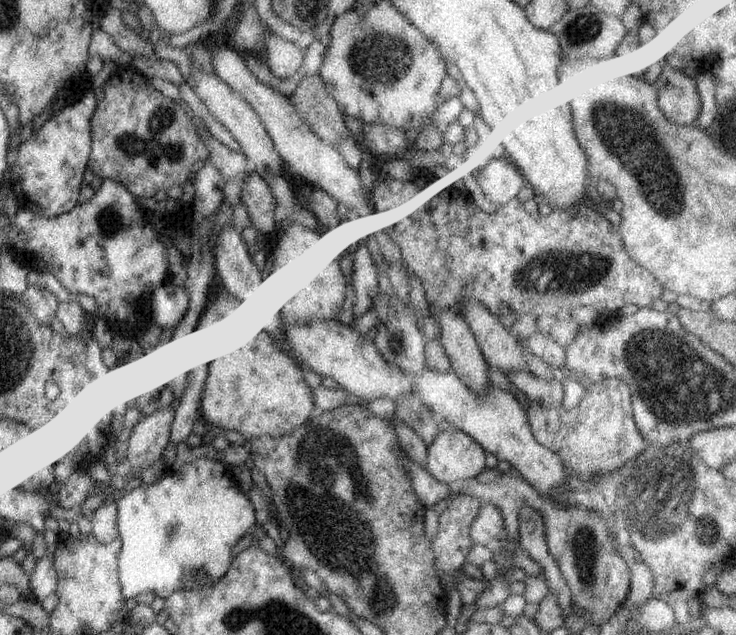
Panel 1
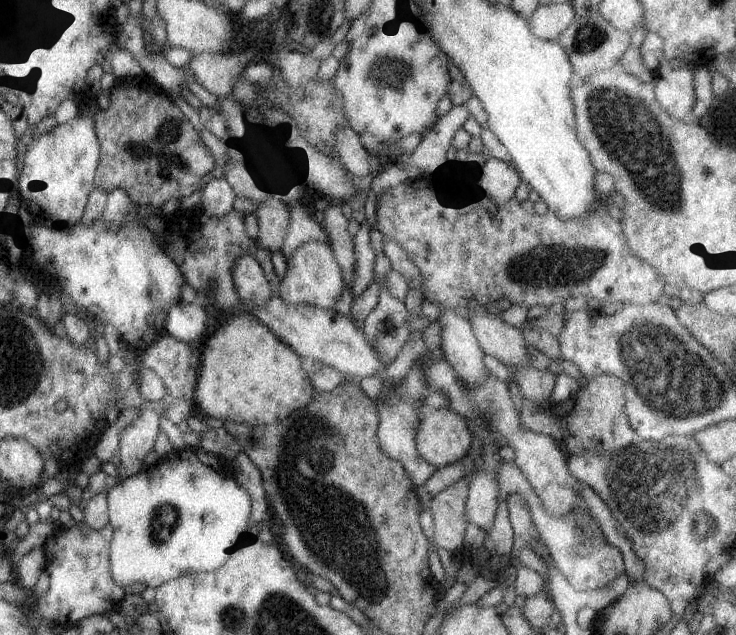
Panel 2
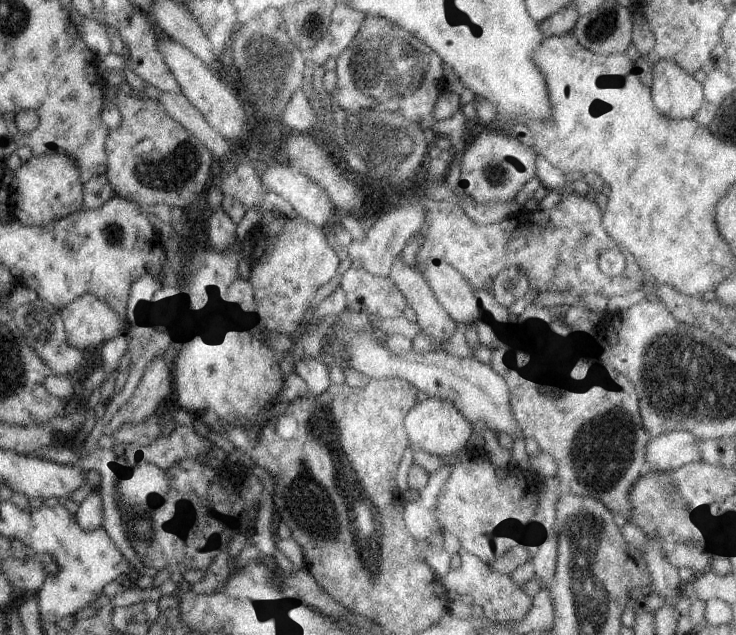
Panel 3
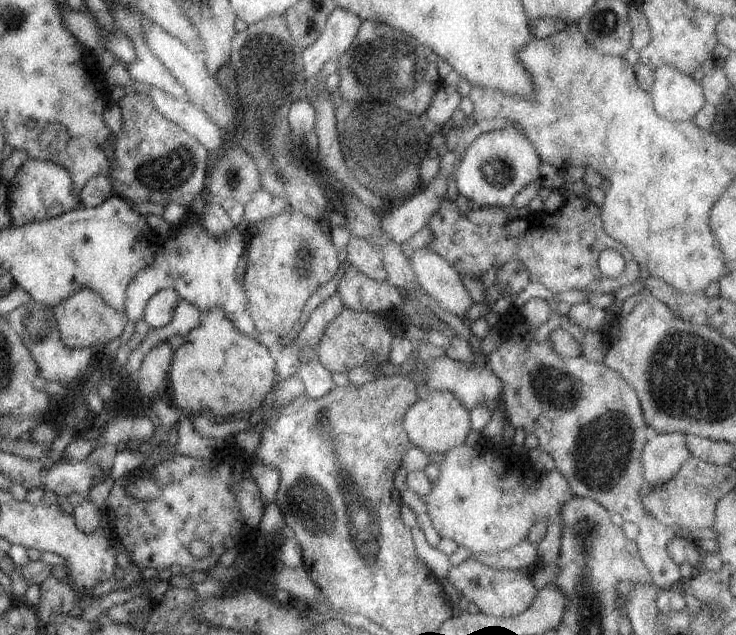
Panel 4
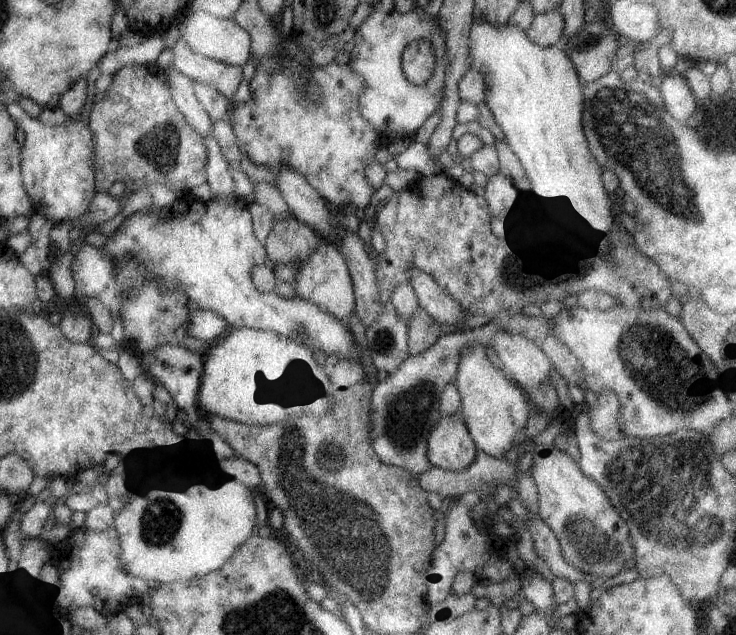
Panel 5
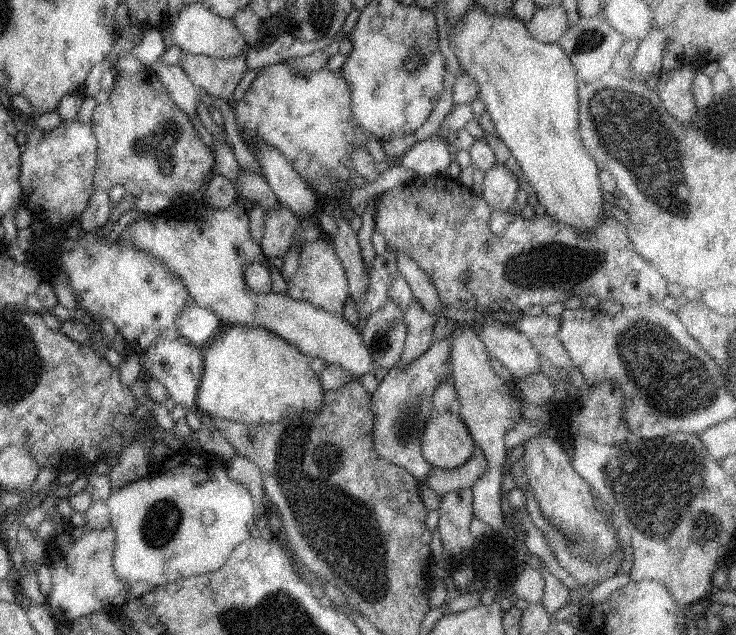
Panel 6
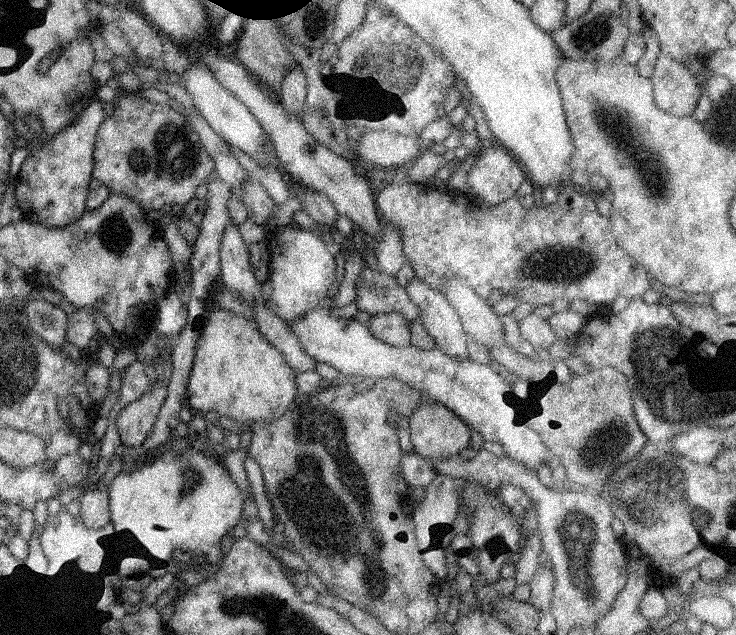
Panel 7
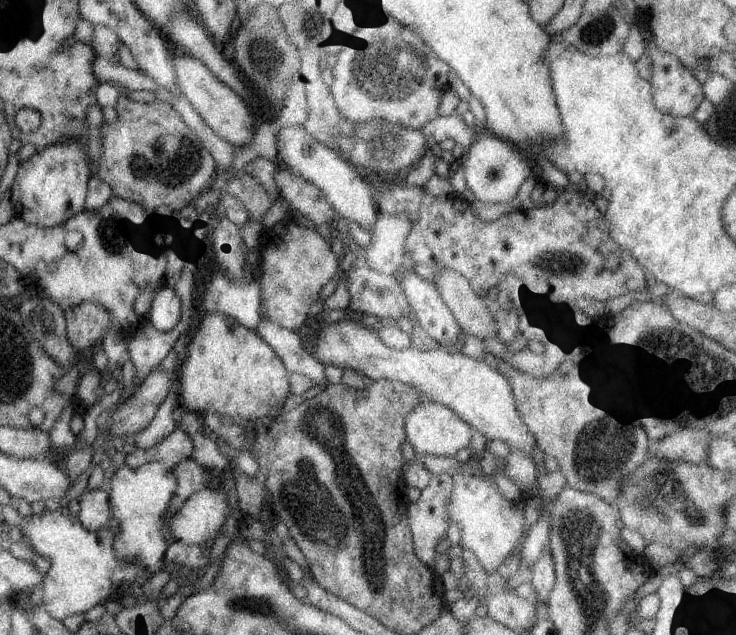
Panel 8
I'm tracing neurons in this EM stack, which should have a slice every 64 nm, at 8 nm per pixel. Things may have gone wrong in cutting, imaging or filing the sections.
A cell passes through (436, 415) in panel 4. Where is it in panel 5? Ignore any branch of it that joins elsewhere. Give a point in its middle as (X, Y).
(449, 446)

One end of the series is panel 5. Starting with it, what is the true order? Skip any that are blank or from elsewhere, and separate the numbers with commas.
5, 6, 2, 1, 7, 8, 3, 4

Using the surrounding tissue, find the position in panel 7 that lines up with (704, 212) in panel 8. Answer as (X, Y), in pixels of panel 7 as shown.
(704, 212)

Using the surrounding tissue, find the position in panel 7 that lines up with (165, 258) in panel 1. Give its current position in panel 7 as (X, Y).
(173, 270)

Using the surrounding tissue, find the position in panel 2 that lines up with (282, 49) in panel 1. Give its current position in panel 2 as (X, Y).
(293, 66)

